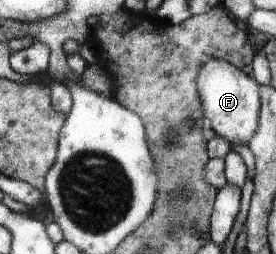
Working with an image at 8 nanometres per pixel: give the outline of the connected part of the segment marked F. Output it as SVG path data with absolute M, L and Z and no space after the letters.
M217 58L208 59L201 67L199 76L197 76L197 89L200 92L200 100L203 102L204 106L204 116L207 121L208 126L216 133L217 136L221 136L225 138L231 146L237 145L237 143L241 142L241 145L247 145L247 141L252 137L252 135L256 132L257 124L259 124L260 119L260 85L254 80L246 77L243 72L233 64L225 60L219 60Z

